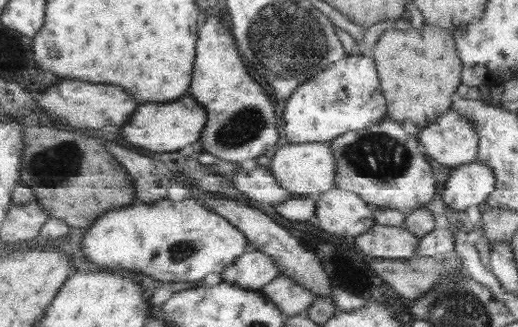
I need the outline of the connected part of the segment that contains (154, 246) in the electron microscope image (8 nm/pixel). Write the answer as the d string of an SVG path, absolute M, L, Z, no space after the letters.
M187 196L182 201L164 198L159 202L147 204L135 202L131 206L103 213L89 232L83 232L82 250L88 261L106 268L107 272L131 270L151 276L161 282L201 282L207 274L219 274L235 264L247 250L247 235L223 215L209 210L205 203Z

